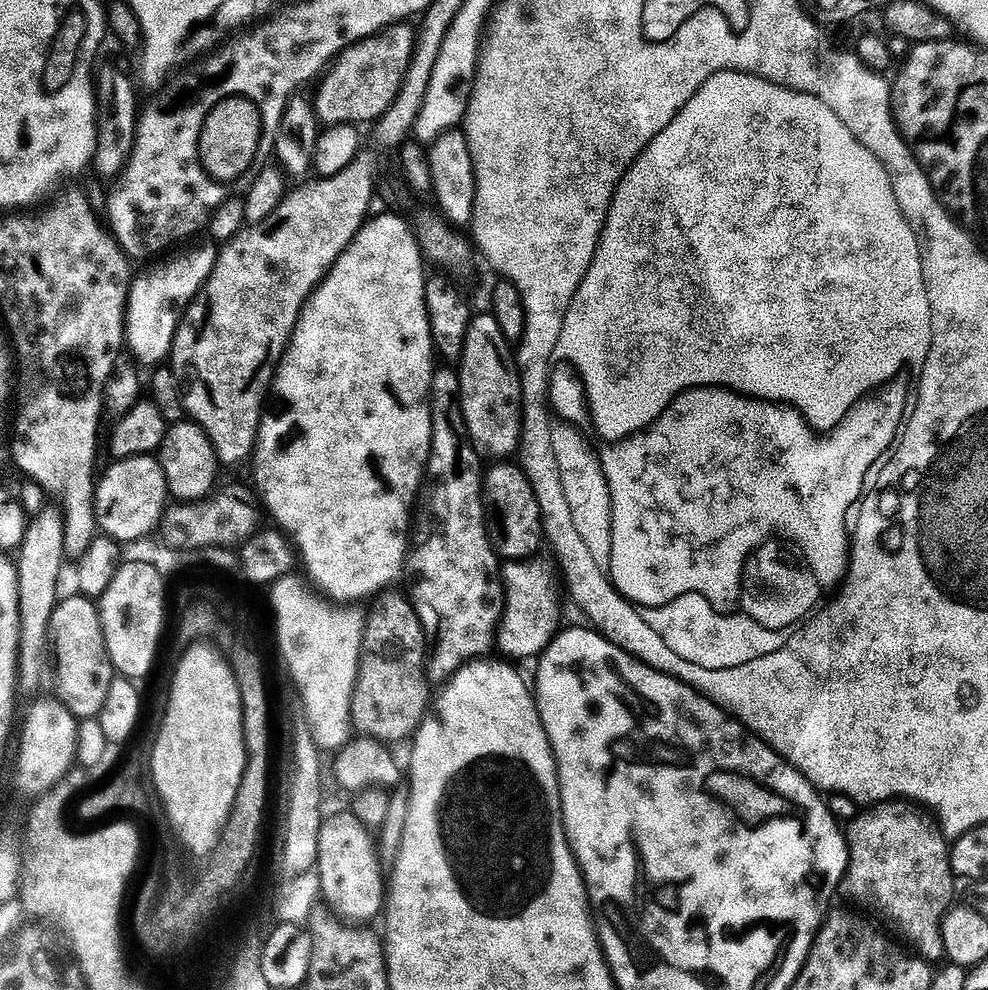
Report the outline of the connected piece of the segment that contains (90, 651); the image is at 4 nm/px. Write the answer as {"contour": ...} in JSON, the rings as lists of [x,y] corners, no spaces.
{"contour":[[[83,594],[68,596],[57,603],[50,627],[50,644],[56,647],[56,676],[60,679],[59,699],[67,705],[77,721],[99,717],[106,706],[112,681],[118,676],[106,646],[104,627],[95,599]]]}

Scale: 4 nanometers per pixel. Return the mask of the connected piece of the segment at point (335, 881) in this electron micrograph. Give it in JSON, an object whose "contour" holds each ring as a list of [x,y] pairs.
{"contour":[[[350,812],[338,814],[332,818],[327,817],[322,824],[319,836],[319,856],[317,867],[322,872],[320,877],[320,890],[326,893],[329,904],[343,919],[356,922],[354,910],[356,906],[352,900],[362,900],[362,896],[368,894],[368,884],[374,882],[386,882],[384,868],[376,851],[376,846],[371,831]]]}

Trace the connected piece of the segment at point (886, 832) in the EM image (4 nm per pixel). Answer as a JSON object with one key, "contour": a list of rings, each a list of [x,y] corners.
{"contour":[[[897,798],[887,801],[883,804],[875,806],[868,806],[863,809],[861,816],[856,816],[852,820],[852,825],[847,825],[846,839],[848,842],[848,869],[844,875],[844,882],[842,885],[843,895],[848,895],[856,905],[861,909],[877,908],[884,916],[889,916],[896,924],[901,924],[904,927],[904,932],[921,948],[923,955],[929,961],[936,962],[936,959],[941,959],[944,956],[944,934],[941,931],[945,916],[948,915],[950,909],[953,907],[952,895],[956,892],[957,877],[954,875],[954,856],[950,851],[948,852],[949,837],[946,835],[943,827],[938,823],[937,817],[931,811],[925,810],[921,805],[915,802],[909,802],[903,798]]]}

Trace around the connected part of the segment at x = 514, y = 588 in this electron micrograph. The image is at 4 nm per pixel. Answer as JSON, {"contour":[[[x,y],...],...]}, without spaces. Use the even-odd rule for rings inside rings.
{"contour":[[[542,557],[509,563],[504,570],[506,605],[497,633],[497,647],[512,660],[539,657],[555,640],[562,626],[562,592],[559,588],[562,582],[561,579],[560,582],[558,580],[560,574],[554,562],[553,565]]]}

